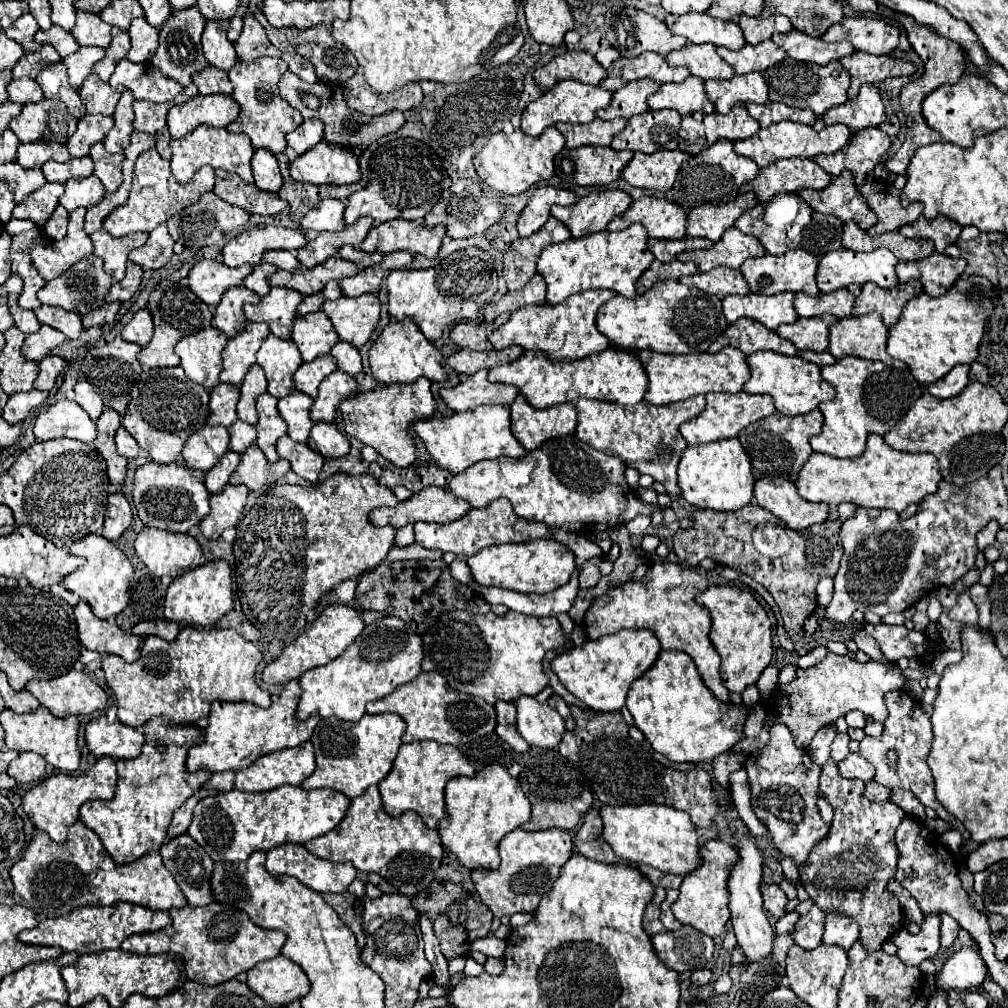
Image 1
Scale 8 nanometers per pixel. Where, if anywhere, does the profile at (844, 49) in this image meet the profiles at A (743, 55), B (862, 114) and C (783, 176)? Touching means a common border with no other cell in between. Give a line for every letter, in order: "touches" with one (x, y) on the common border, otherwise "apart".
A: touches (783, 50)
B: apart
C: apart

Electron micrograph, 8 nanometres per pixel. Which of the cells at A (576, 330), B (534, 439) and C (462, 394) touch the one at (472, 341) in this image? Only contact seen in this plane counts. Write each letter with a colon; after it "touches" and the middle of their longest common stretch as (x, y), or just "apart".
A: touches (489, 339)
B: apart
C: apart

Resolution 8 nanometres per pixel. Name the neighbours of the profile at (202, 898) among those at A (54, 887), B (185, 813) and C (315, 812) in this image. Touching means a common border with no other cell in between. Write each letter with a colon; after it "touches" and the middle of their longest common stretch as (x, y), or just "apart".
A: touches (172, 876)
B: touches (175, 836)
C: touches (201, 846)

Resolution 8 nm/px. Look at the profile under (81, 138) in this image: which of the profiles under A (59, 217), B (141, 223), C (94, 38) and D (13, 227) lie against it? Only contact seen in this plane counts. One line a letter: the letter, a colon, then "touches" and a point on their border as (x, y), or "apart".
A: apart
B: apart
C: apart
D: apart

